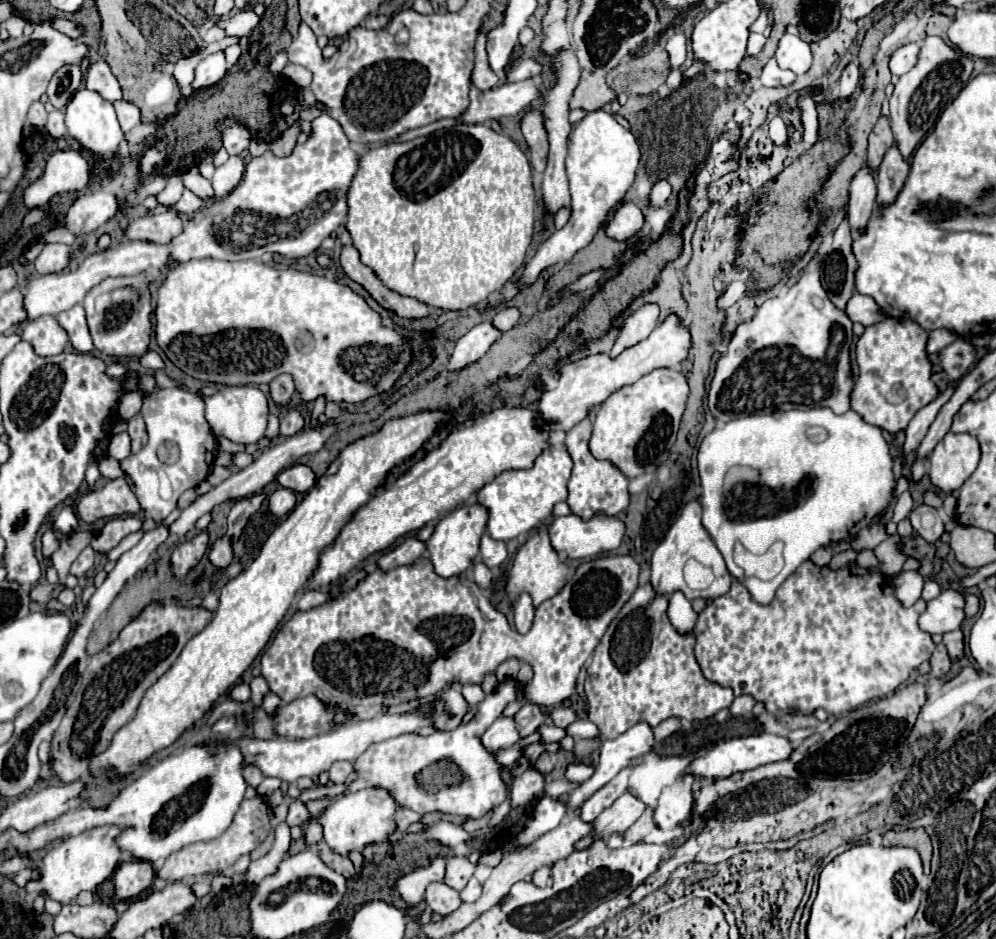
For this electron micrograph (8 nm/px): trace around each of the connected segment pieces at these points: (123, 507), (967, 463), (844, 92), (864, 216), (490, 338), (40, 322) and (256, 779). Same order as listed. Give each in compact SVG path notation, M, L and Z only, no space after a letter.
M112 479L102 489L82 495L76 503L76 511L82 521L92 523L102 517L136 515L140 513L140 505L124 479Z
M948 431L930 455L930 481L944 493L956 491L978 467L980 449L972 435Z
M848 63L846 69L842 71L842 77L840 77L840 91L838 91L838 97L840 99L848 99L857 87L861 84L861 73L858 63Z
M864 165L850 183L850 227L854 231L862 231L868 223L874 203L876 203L876 175Z
M482 321L476 327L472 327L466 335L462 335L454 347L454 353L450 357L448 369L462 369L474 361L478 361L490 345L500 337L500 331L494 329L490 321Z
M42 315L40 319L26 323L22 327L20 335L42 357L62 353L64 345L68 343L68 333L60 327L56 317L52 317L52 315Z
M248 765L248 767L244 769L244 779L246 779L246 783L248 783L248 785L258 787L258 785L262 783L264 775L262 775L262 771L260 771L256 765Z

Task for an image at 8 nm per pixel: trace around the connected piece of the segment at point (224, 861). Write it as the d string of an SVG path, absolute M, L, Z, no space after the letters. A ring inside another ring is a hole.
M260 795L252 797L252 799L244 799L238 813L234 815L232 825L216 839L212 841L202 841L202 843L192 843L176 853L172 853L164 867L158 871L158 875L166 881L176 881L176 879L184 879L184 877L196 877L196 875L204 875L204 873L222 873L228 867L232 867L232 863L244 855L250 853L252 849L256 849L270 833L270 809L264 803L264 799Z

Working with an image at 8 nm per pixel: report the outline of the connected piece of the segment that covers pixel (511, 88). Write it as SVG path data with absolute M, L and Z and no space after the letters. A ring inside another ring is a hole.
M536 75L532 79L524 79L520 83L502 83L494 89L480 91L476 87L470 89L470 107L458 117L462 123L488 123L490 119L502 119L506 115L518 115L524 111L544 89L544 75Z

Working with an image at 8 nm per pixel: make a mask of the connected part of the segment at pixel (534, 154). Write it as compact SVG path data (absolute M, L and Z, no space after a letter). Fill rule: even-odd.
M542 109L526 111L520 121L520 129L530 147L532 167L538 173L542 173L546 169L546 157L548 157L548 135L546 135L546 127L544 127Z

